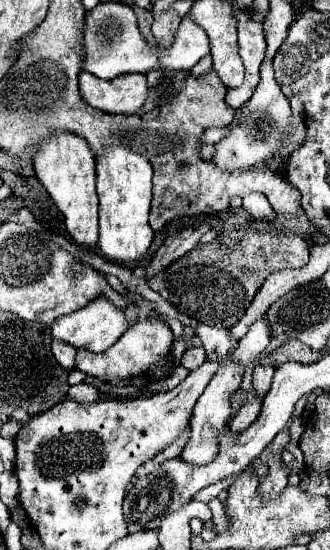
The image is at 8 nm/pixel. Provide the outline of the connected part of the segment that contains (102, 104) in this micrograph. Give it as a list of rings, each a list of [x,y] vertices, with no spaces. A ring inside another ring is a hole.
[[[79,72],[79,90],[81,96],[95,108],[111,114],[135,114],[143,102],[147,100],[147,78],[145,74],[121,74],[113,80],[101,80],[97,76],[91,76],[89,72]]]

